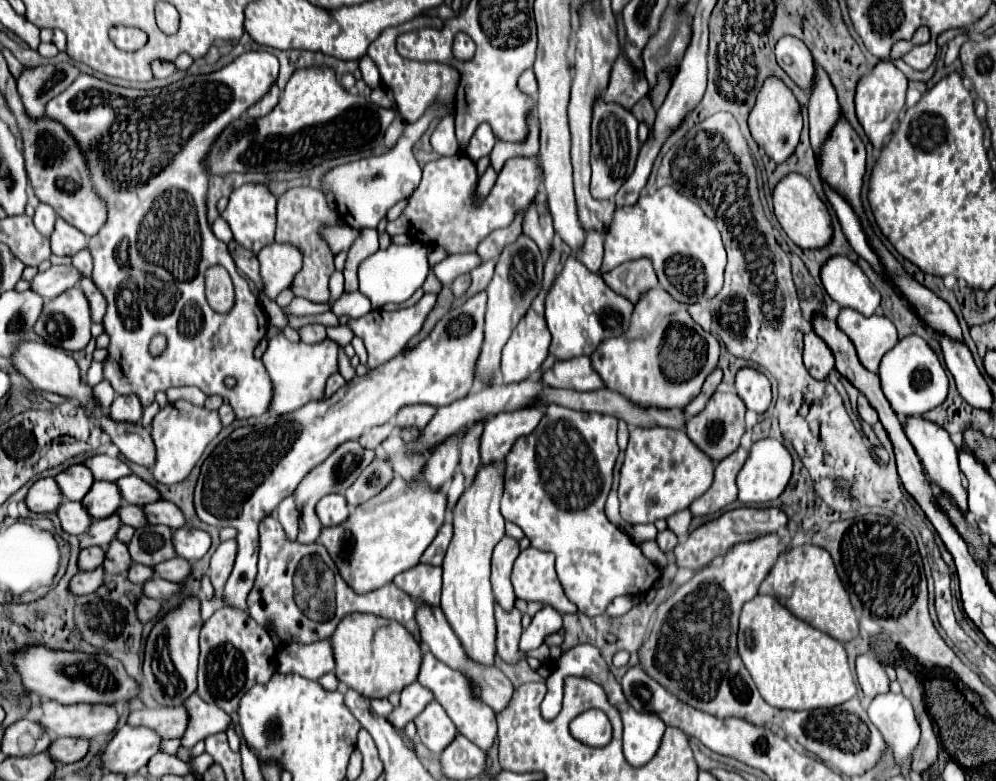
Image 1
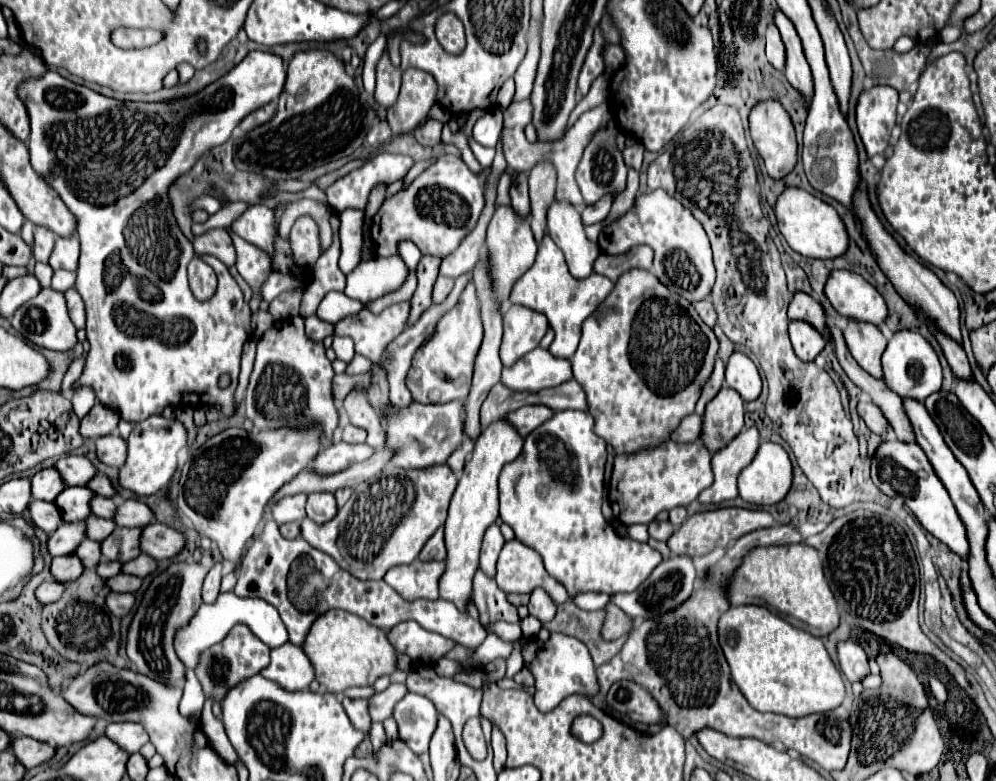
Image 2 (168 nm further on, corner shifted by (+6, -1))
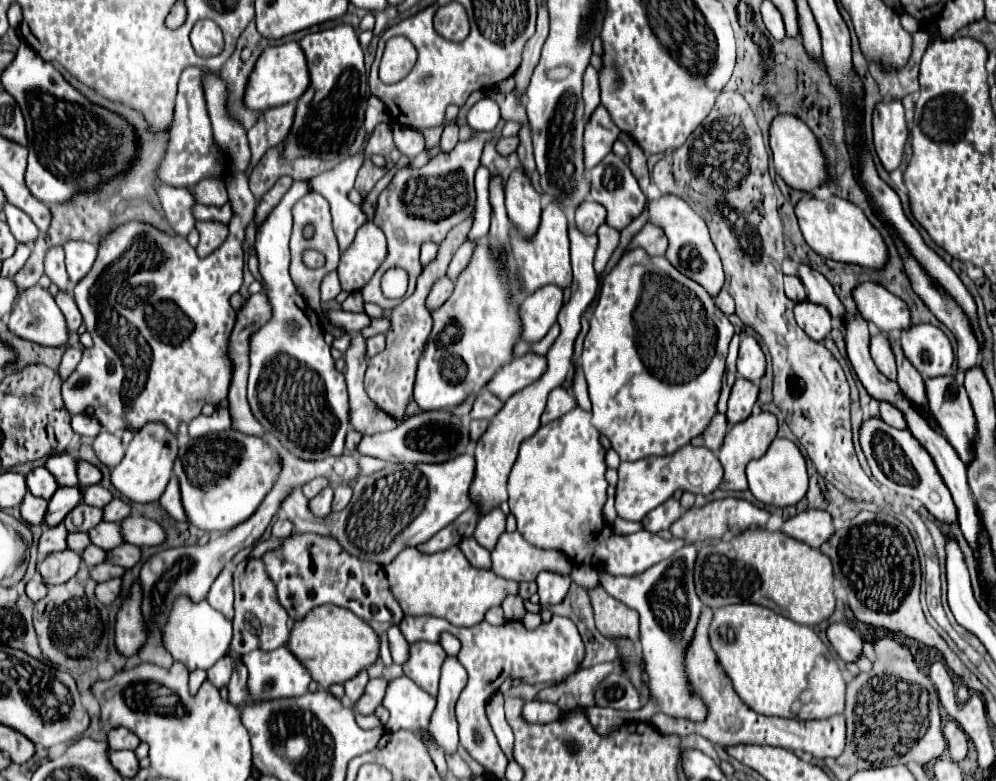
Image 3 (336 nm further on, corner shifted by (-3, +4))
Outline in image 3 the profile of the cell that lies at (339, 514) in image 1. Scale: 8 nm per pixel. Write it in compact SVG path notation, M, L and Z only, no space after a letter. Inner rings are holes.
M324 488L318 496L308 502L308 508L314 516L328 516L332 506L332 488Z

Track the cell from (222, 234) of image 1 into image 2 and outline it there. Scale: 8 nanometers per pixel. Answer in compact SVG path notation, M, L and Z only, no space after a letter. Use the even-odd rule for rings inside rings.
M229 203L225 209L221 209L219 213L211 215L205 223L195 223L193 225L193 235L201 235L205 231L211 231L211 229L217 229L217 227L229 227L231 221L243 213L243 209L247 209L247 203Z

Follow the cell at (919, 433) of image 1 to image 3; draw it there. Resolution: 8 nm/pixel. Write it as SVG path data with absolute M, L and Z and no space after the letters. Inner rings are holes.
M798 264L796 274L798 274L798 278L802 280L802 284L806 288L808 300L824 304L830 310L830 314L834 316L834 320L842 322L842 316L846 314L846 310L840 304L838 296L834 294L832 286L828 284L828 280L824 276L820 276L820 272L816 272L816 270L812 270L810 266L804 266L804 264Z

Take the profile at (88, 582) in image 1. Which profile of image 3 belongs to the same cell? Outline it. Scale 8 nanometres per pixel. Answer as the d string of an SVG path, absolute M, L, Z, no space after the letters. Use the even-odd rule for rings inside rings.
M34 574L32 580L26 584L26 596L28 596L32 602L38 602L38 600L42 600L42 598L46 596L46 592L48 592L46 584L42 584L40 576Z

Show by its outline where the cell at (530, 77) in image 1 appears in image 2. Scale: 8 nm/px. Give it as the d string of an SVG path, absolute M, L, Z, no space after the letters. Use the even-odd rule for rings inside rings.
M507 79L505 85L501 87L499 95L497 95L497 103L499 103L499 107L501 107L501 109L507 109L507 107L511 105L513 97L515 97L515 81L513 81L513 79Z

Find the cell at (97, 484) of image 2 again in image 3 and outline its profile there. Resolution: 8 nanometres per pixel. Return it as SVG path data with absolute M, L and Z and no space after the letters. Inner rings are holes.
M84 460L76 462L76 472L78 472L78 484L82 488L90 486L90 484L98 484L102 480L100 470L96 466L92 466L90 462L84 462Z

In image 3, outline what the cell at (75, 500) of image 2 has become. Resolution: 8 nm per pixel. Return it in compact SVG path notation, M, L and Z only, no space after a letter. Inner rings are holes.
M58 488L48 500L48 510L44 516L46 526L56 526L64 520L64 516L80 502L80 488Z

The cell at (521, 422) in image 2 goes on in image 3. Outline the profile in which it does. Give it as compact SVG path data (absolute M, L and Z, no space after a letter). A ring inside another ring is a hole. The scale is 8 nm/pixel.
M566 388L552 390L550 396L548 396L548 406L546 406L544 414L542 414L542 424L548 424L548 422L564 416L572 408L576 408L576 400L572 398L572 394Z

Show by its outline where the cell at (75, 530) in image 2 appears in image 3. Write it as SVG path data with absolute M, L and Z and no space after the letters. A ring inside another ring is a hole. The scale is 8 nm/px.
M58 524L58 526L52 526L52 528L46 528L38 540L38 556L44 558L52 552L58 552L58 550L64 550L66 548L66 534L68 530L64 528L64 524Z

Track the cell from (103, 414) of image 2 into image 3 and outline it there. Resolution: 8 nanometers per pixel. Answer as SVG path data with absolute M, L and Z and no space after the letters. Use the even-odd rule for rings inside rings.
M82 412L82 414L76 414L72 416L72 430L80 436L90 436L90 438L96 438L98 432L100 432L100 424L94 420L94 416Z

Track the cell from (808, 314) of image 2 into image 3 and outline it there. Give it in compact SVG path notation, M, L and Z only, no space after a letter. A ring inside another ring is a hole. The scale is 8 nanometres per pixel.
M784 276L784 290L786 290L786 296L794 302L806 300L806 292L798 276Z

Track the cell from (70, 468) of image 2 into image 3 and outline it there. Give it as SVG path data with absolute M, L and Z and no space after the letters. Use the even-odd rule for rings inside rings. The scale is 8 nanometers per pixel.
M56 454L46 458L44 468L48 472L52 472L52 476L56 478L56 482L60 486L78 486L76 480L76 456L72 454Z

